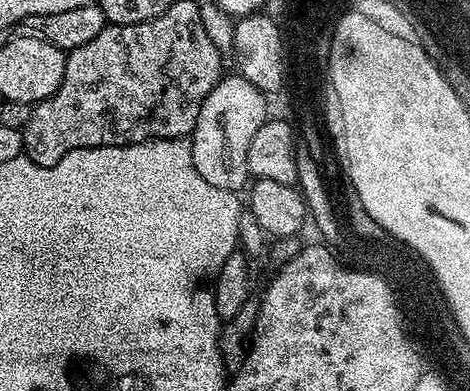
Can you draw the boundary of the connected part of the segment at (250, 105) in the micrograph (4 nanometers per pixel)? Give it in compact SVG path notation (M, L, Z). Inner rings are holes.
M238 74L224 75L217 86L209 90L201 106L201 114L197 114L197 126L189 137L193 166L197 174L209 182L209 186L217 186L217 190L229 190L236 194L248 187L249 142L253 142L253 134L257 134L257 130L261 130L269 118L267 100L268 97L261 89Z

